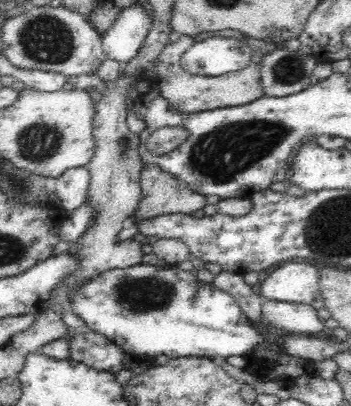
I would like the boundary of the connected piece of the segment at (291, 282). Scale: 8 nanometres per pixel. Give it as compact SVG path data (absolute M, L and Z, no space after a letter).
M289 261L276 266L260 284L264 300L306 304L316 310L323 307L319 288L320 272L316 266L299 261Z

